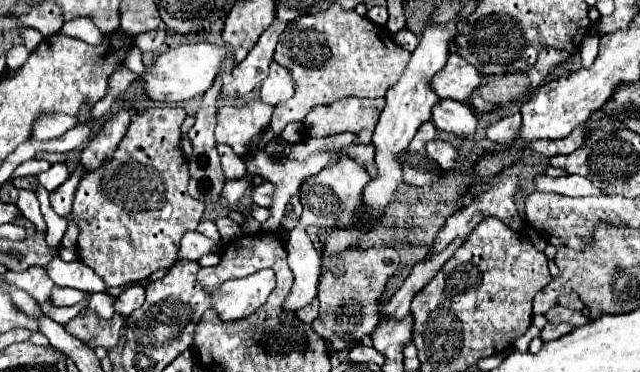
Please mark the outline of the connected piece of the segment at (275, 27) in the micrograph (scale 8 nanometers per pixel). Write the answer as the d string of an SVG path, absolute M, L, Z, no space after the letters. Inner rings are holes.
M274 20L270 24L270 28L260 36L256 46L248 52L248 56L234 68L232 72L234 82L226 84L222 88L222 94L246 96L248 92L252 92L256 86L260 86L266 80L268 64L272 62L278 36L284 32L284 28L286 28L286 22L280 22L280 20Z

